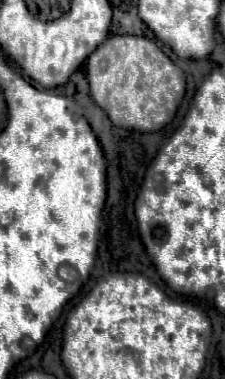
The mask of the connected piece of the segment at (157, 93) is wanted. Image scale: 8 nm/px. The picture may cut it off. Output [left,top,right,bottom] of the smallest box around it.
[86,36,186,132]

